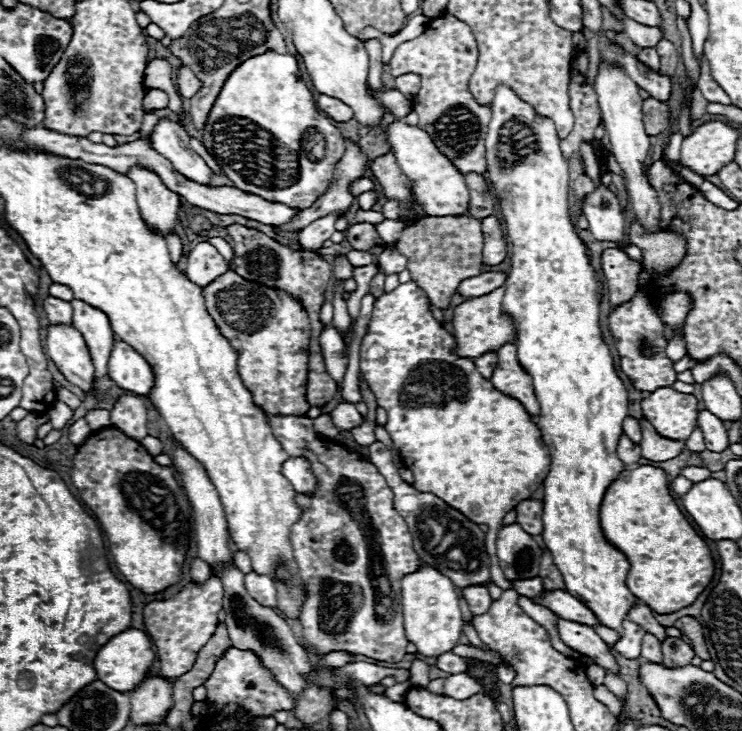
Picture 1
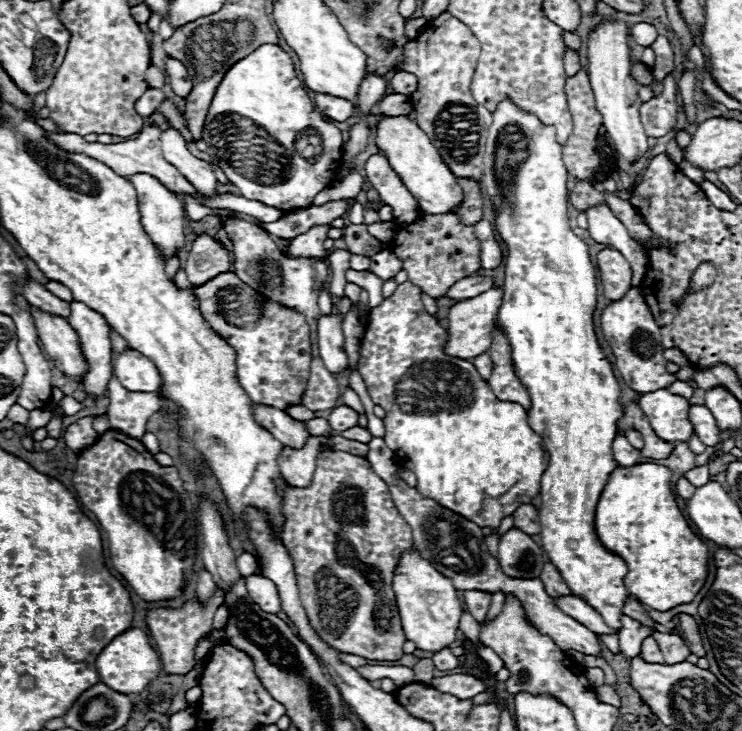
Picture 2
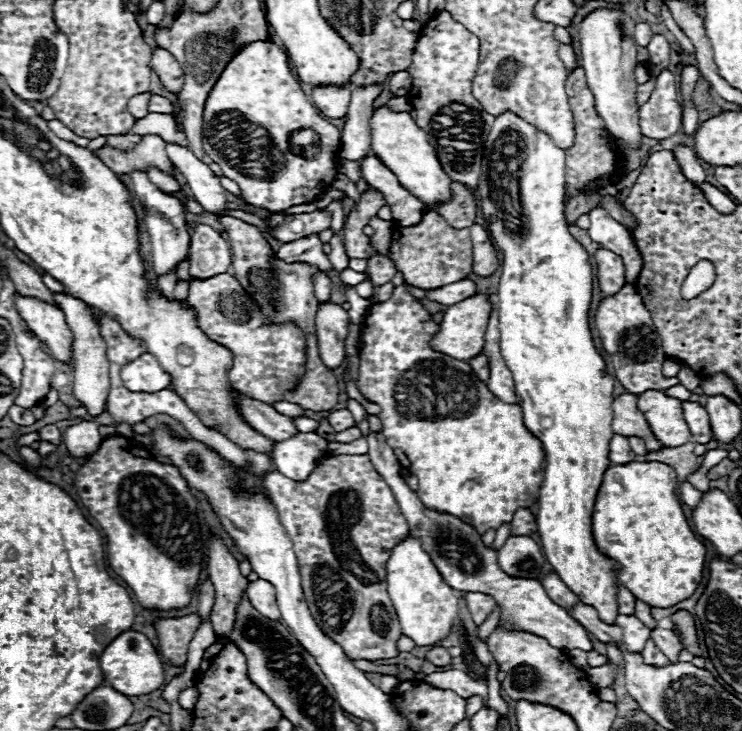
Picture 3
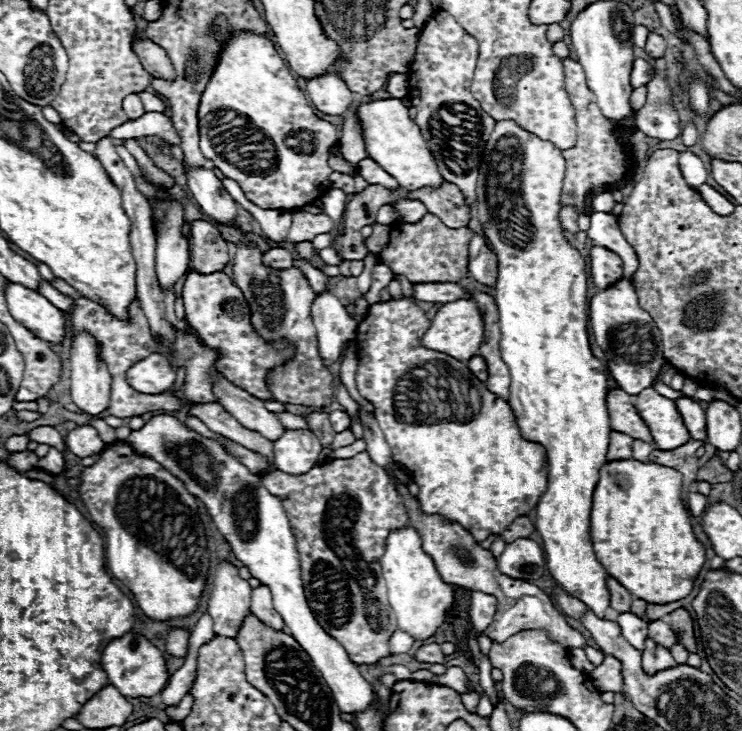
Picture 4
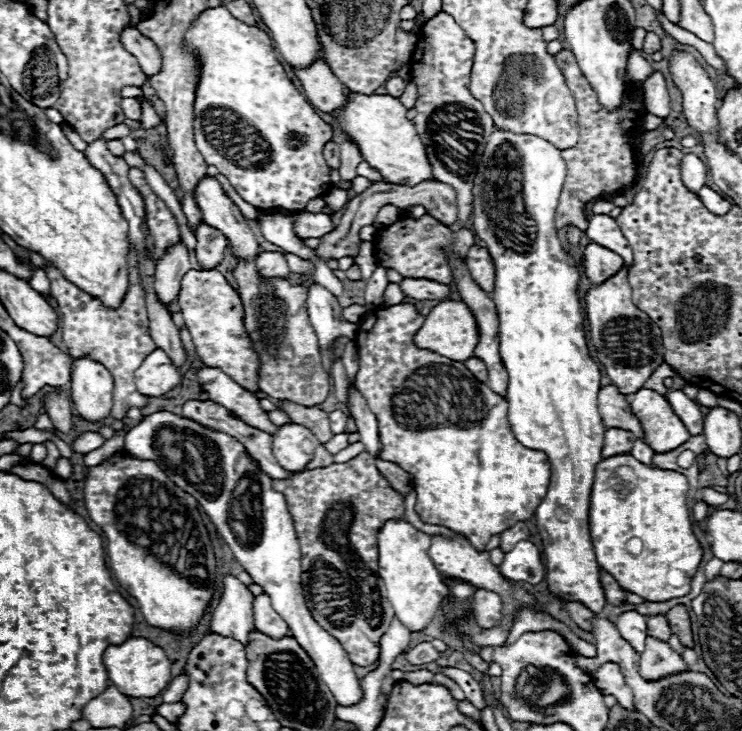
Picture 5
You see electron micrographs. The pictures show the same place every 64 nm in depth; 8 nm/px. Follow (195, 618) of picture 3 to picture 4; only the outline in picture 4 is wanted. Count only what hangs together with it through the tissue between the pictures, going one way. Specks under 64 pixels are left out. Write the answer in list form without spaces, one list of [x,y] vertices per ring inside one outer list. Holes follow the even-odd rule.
[[[172,630],[168,634],[168,640],[166,640],[166,652],[172,654],[172,656],[184,656],[186,654],[186,646],[188,646],[188,632],[186,630]]]

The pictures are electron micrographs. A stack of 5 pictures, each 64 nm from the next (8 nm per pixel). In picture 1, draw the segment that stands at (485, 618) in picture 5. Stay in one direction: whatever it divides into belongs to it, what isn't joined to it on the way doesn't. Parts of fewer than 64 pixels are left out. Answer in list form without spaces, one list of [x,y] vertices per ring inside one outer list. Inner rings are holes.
[[[468,586],[462,590],[462,596],[468,602],[474,616],[488,612],[488,608],[492,606],[492,598],[490,598],[486,586]]]

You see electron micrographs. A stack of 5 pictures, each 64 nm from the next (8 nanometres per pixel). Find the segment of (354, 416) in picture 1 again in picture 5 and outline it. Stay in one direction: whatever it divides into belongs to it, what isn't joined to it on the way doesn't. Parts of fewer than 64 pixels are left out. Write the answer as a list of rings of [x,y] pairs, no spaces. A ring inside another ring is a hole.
[[[334,410],[334,412],[330,412],[330,414],[328,414],[328,418],[330,418],[330,428],[332,428],[332,432],[334,432],[334,434],[344,432],[344,426],[346,426],[346,420],[348,420],[348,416],[346,416],[344,412]]]

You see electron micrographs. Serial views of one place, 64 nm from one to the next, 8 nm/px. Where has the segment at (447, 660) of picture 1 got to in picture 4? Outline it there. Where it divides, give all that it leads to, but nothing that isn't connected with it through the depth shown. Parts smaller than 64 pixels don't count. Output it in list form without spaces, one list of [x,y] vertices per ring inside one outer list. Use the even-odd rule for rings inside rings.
[[[422,644],[422,646],[416,650],[414,658],[416,658],[418,662],[444,664],[444,652],[440,650],[440,646],[438,646],[438,644]]]

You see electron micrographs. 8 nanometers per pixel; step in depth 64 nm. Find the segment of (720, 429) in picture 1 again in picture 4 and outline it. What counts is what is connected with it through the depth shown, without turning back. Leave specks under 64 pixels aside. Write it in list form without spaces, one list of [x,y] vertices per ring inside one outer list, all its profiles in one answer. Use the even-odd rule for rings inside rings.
[[[680,396],[674,400],[676,410],[680,412],[690,436],[694,440],[706,440],[706,414],[698,402],[688,396]]]

